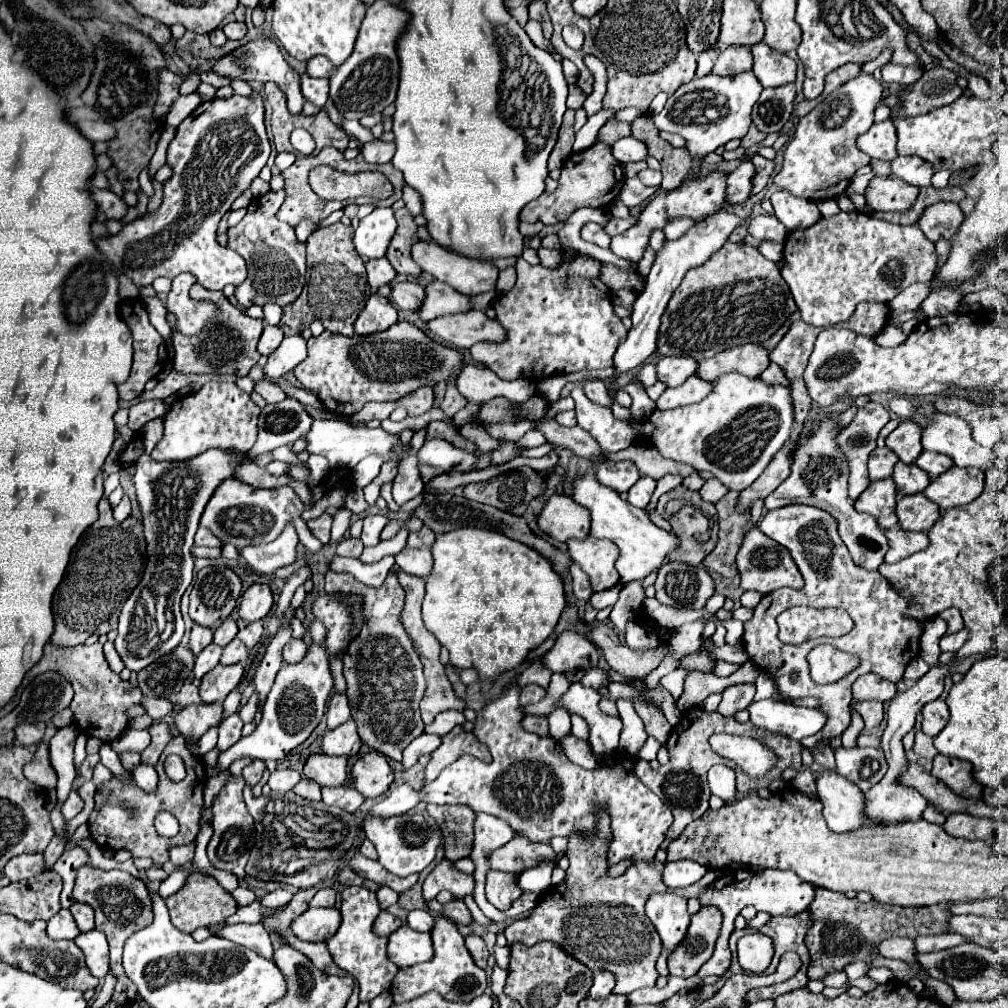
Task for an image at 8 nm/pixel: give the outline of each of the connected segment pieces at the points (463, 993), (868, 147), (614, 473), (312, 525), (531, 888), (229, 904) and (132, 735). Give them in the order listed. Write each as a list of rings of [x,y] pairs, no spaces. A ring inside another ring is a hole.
[[[437,918],[431,938],[433,938],[433,944],[437,944],[435,958],[425,964],[401,968],[395,974],[393,984],[391,984],[393,1002],[403,1004],[403,1002],[409,1002],[425,992],[431,992],[431,990],[437,990],[447,1000],[463,1000],[463,1002],[469,1002],[469,1000],[481,996],[487,988],[487,976],[481,968],[477,968],[473,964],[473,958],[471,958],[469,950],[465,948],[463,936],[457,932],[457,926],[447,918]]]
[[[891,120],[875,122],[865,134],[857,138],[857,148],[861,148],[871,158],[879,158],[879,160],[893,160],[897,156],[895,144],[897,144],[897,136]]]
[[[623,460],[623,462],[603,462],[599,468],[597,468],[597,480],[615,490],[615,492],[627,492],[637,480],[641,478],[637,466],[629,460]]]
[[[321,514],[319,518],[309,520],[307,526],[309,526],[309,530],[311,530],[311,534],[313,534],[315,538],[319,538],[323,544],[327,544],[327,542],[331,540],[331,536],[329,536],[329,532],[331,532],[331,522],[333,522],[333,518],[331,518],[329,514]]]
[[[557,856],[553,862],[549,862],[549,860],[539,862],[537,866],[517,874],[515,878],[517,878],[517,884],[521,886],[521,890],[523,892],[535,892],[535,894],[543,894],[545,890],[549,890],[549,886],[551,886],[551,872],[557,866],[559,858],[561,856]]]
[[[191,872],[187,876],[185,886],[173,896],[169,896],[165,902],[171,914],[173,926],[179,928],[181,932],[193,932],[195,928],[201,928],[201,926],[209,926],[209,928],[221,926],[227,920],[227,916],[235,914],[237,910],[237,902],[233,900],[233,896],[213,876],[207,876],[201,872]]]
[[[127,730],[121,738],[117,738],[115,742],[111,742],[113,750],[117,754],[121,752],[127,752],[127,750],[135,750],[135,752],[143,752],[151,742],[151,736],[147,730]]]

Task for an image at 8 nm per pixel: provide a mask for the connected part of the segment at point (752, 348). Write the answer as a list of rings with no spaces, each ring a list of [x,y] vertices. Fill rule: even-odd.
[[[745,344],[719,352],[697,368],[697,376],[705,382],[715,382],[721,374],[739,372],[747,378],[757,378],[769,366],[769,352],[759,344]]]

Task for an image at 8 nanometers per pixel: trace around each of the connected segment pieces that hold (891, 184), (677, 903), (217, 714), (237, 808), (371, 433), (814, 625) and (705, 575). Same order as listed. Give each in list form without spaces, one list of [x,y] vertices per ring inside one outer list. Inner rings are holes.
[[[887,176],[887,178],[871,178],[865,200],[875,212],[903,212],[917,200],[919,188],[907,184],[901,178]]]
[[[651,894],[645,902],[645,914],[657,928],[663,946],[671,952],[683,938],[689,926],[687,900],[677,894]]]
[[[187,704],[175,716],[175,728],[185,742],[197,742],[209,728],[217,726],[223,718],[223,704]]]
[[[229,776],[225,786],[219,790],[217,800],[211,806],[215,834],[207,846],[207,856],[209,856],[211,864],[219,870],[235,874],[237,878],[245,878],[243,868],[247,864],[249,850],[253,848],[253,842],[255,842],[255,826],[253,826],[251,814],[247,812],[245,800],[243,800],[243,788],[245,788],[243,776]]]
[[[315,420],[311,430],[303,436],[303,440],[307,442],[305,450],[309,454],[325,456],[331,468],[355,468],[363,458],[371,454],[391,458],[389,450],[397,438],[393,434],[387,434],[383,428],[355,428],[343,420]]]
[[[789,608],[777,618],[779,638],[785,644],[798,645],[811,638],[832,637],[832,632],[845,634],[853,628],[849,614],[841,608]]]
[[[667,562],[659,568],[655,598],[673,608],[705,608],[715,592],[713,578],[703,566]]]

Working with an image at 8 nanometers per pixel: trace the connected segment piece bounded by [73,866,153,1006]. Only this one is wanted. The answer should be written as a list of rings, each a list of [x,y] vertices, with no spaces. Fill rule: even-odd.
[[[81,866],[77,872],[77,882],[73,888],[73,898],[77,902],[85,902],[95,910],[95,920],[99,922],[95,928],[101,930],[107,940],[109,940],[109,952],[111,952],[111,970],[117,976],[117,986],[113,992],[113,1002],[117,1002],[119,1006],[125,1006],[129,1002],[135,1002],[137,998],[137,990],[133,986],[133,982],[127,978],[123,966],[121,966],[121,952],[123,952],[123,944],[125,940],[135,934],[137,930],[149,926],[153,922],[153,912],[151,912],[151,898],[147,892],[147,886],[143,884],[143,880],[133,878],[127,872],[121,870],[101,870],[95,866]]]

